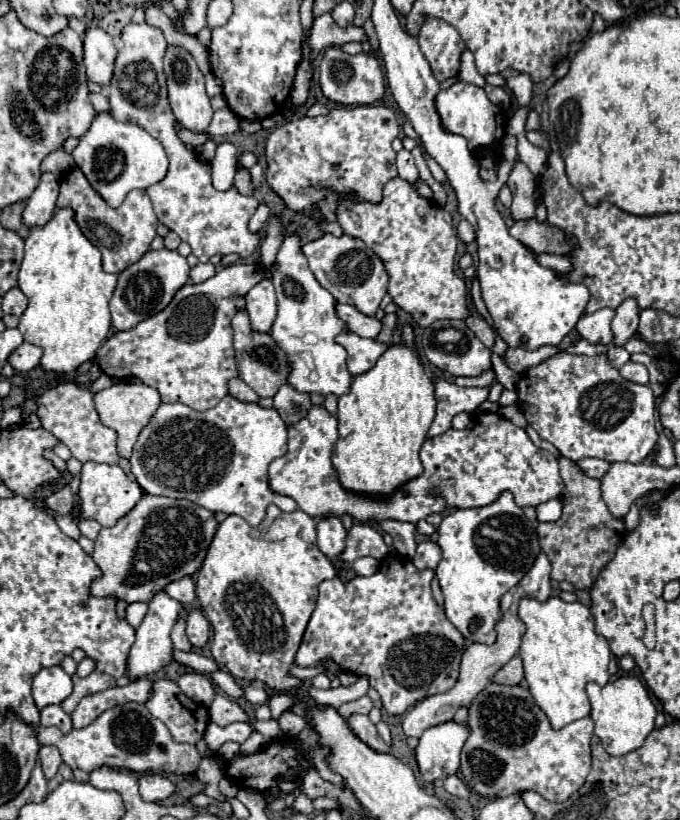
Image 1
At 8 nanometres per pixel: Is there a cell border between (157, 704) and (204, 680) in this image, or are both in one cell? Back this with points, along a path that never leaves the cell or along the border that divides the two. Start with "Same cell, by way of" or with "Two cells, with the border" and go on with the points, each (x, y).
Two cells, with the border (177, 682), (180, 691), (183, 691), (184, 695), (187, 695), (187, 698), (189, 698), (190, 701)

